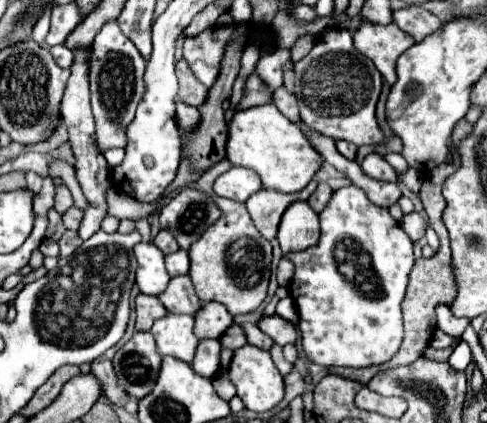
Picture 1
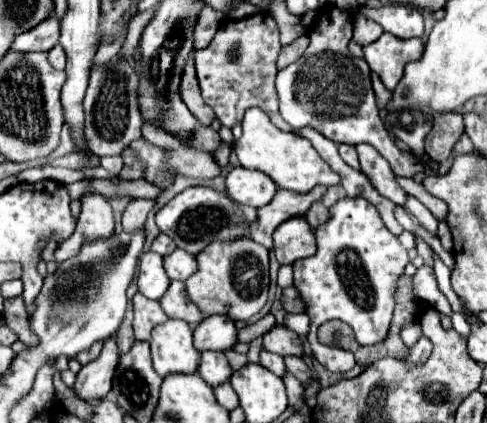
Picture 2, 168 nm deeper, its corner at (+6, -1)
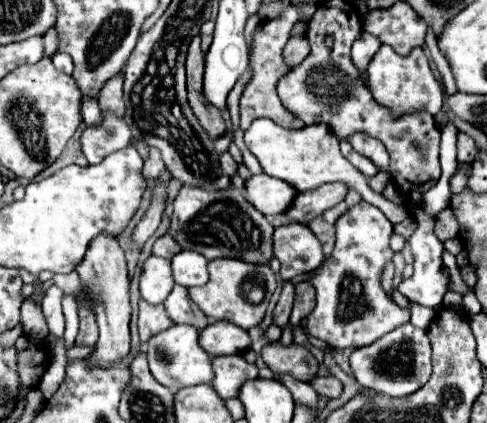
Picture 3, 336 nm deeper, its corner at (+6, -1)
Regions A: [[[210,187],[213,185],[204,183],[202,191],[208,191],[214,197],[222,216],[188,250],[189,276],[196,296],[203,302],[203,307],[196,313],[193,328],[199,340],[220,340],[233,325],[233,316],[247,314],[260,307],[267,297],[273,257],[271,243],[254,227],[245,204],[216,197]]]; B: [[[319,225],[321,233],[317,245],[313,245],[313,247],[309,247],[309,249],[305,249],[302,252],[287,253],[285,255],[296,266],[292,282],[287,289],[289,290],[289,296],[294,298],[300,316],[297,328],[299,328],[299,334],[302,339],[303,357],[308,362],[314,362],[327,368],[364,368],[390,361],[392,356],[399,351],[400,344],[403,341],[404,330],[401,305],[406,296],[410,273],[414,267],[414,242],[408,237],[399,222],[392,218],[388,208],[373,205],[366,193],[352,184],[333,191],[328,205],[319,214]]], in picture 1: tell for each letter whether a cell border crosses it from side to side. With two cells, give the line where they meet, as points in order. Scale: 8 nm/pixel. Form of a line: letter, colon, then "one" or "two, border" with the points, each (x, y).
A: two, border (203, 304), (209, 300), (220, 302), (232, 316)
B: one

